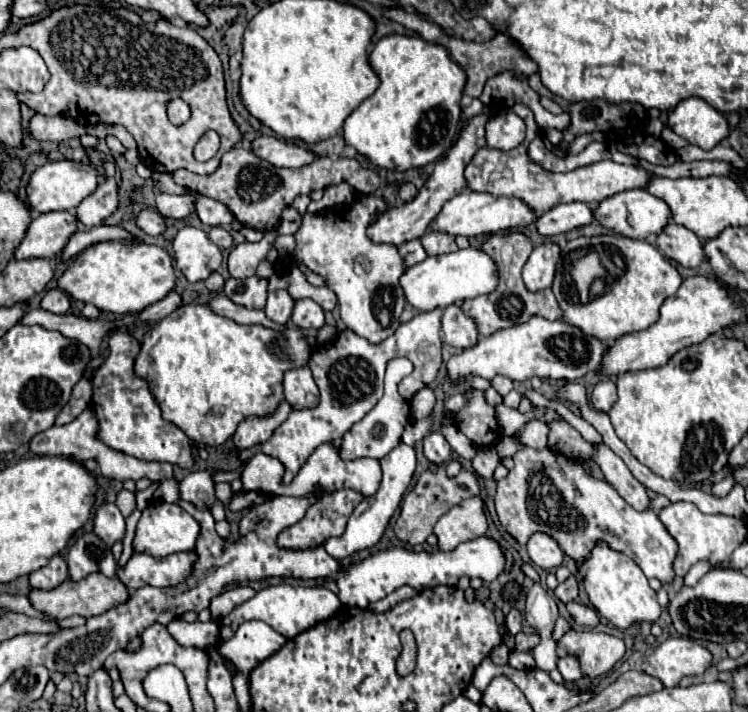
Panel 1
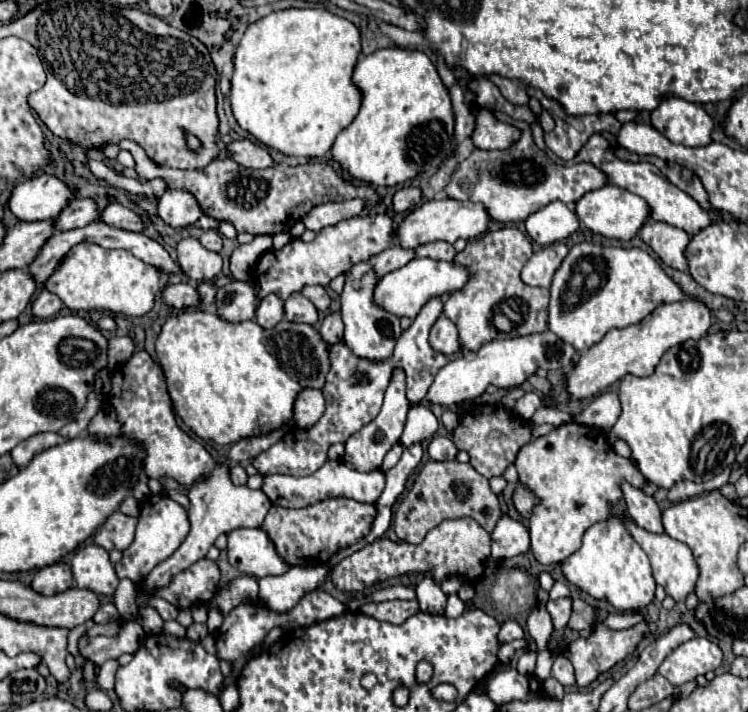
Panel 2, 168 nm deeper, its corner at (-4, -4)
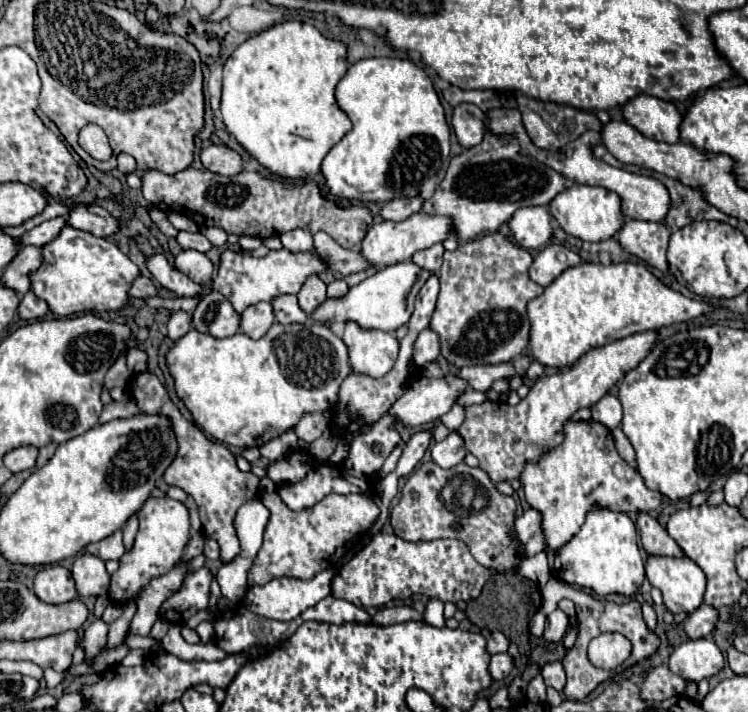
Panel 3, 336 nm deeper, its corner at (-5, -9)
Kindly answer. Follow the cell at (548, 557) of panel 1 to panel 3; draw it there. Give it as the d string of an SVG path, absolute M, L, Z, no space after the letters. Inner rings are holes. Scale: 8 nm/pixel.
M567 421L563 441L545 451L539 461L525 463L519 479L527 503L541 513L545 545L553 553L559 553L559 549L577 535L595 505L609 511L639 513L657 509L663 497L659 491L645 487L639 471L619 457L611 431L593 421Z

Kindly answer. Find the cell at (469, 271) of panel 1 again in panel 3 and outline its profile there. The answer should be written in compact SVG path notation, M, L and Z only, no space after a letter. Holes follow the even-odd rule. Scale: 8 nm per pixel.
M403 261L403 263L383 267L375 275L361 281L359 285L351 287L343 299L327 299L323 305L315 309L313 317L323 321L325 325L333 321L357 321L363 329L395 331L397 327L409 323L411 319L421 275L423 269L417 267L413 261Z

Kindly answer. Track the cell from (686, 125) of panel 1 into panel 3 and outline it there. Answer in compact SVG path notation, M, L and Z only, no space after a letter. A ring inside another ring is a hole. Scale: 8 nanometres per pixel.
M639 95L623 107L623 115L627 123L649 139L663 143L677 143L681 139L679 125L683 121L683 113L671 101Z

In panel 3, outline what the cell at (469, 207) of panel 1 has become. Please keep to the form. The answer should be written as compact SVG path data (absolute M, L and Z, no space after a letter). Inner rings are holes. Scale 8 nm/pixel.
M419 211L411 217L407 217L405 221L383 221L379 225L373 225L369 227L365 239L363 239L363 257L377 265L377 267L383 267L383 265L395 265L395 263L401 263L401 261L409 261L413 257L413 253L417 251L423 251L423 249L429 249L433 247L435 243L443 243L449 235L453 235L453 219L447 217L447 215L429 215L425 211Z

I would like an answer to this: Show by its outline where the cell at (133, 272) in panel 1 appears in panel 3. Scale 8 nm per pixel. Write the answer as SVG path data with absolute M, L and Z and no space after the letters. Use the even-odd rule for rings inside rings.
M65 227L59 239L43 245L43 265L31 275L33 293L47 301L55 315L69 317L77 313L109 313L131 305L131 285L141 277L139 267L107 239L87 231Z

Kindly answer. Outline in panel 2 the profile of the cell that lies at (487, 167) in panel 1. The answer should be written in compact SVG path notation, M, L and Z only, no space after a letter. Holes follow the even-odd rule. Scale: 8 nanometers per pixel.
M496 112L500 122L516 126L520 130L520 138L506 150L482 152L474 150L472 156L458 164L448 186L444 188L448 198L454 200L470 200L480 202L486 208L486 214L494 222L520 222L526 220L532 212L540 210L548 202L560 200L564 204L574 204L586 192L596 190L606 184L606 176L602 170L590 164L574 164L574 166L558 166L554 164L546 152L542 152L530 134L530 126L526 122L512 120L510 116ZM474 162L478 162L474 176Z

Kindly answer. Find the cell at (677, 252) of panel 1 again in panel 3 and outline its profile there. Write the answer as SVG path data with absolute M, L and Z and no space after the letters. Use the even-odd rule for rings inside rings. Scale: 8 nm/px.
M627 219L617 235L621 247L649 265L667 271L667 245L671 239L671 229L663 223L647 223Z

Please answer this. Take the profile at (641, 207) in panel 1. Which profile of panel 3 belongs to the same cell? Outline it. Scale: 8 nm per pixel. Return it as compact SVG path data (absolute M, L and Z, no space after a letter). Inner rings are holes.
M571 185L563 195L557 195L549 203L551 215L559 221L559 225L573 237L583 241L607 241L617 235L625 223L623 201L617 193L607 191L603 187L587 187L587 185Z

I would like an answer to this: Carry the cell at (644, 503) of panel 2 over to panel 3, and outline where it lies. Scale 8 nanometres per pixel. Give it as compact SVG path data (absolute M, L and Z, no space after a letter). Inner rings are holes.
M645 511L637 513L637 529L641 535L641 543L649 555L673 555L673 557L683 555L683 551L669 537L665 527L661 527L659 521L653 519L649 513Z

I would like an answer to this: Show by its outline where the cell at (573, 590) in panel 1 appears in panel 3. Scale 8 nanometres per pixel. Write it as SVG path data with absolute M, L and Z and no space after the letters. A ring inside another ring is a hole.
M555 609L553 613L547 615L547 627L543 639L549 643L557 643L565 637L567 627L569 627L569 617L561 609Z

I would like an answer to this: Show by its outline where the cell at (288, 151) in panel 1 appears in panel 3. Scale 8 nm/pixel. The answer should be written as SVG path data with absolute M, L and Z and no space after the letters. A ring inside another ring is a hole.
M211 145L207 149L203 149L201 153L201 163L205 165L205 169L217 173L217 175L237 175L243 171L243 157L229 149L227 145Z

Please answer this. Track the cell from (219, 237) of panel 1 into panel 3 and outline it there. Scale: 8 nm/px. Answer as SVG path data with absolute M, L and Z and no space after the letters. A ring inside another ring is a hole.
M181 231L181 233L177 235L177 241L179 241L179 245L181 245L183 249L195 249L195 251L201 251L201 253L207 253L207 251L213 249L211 241L209 241L205 235L201 235L201 233Z

